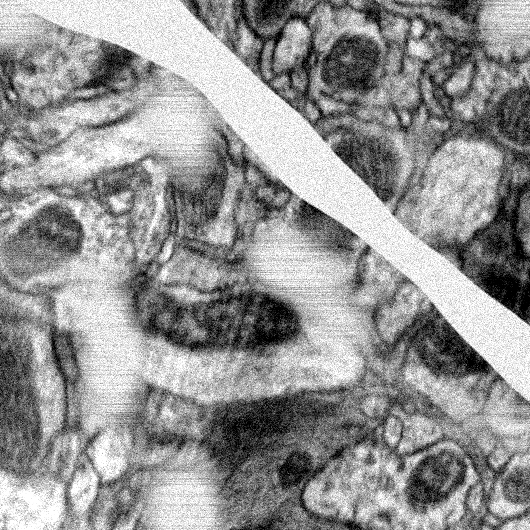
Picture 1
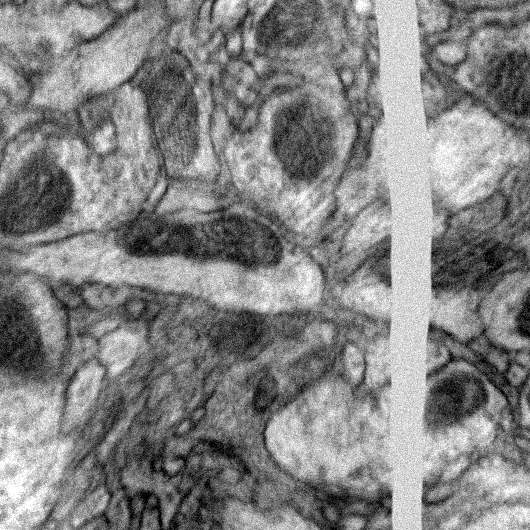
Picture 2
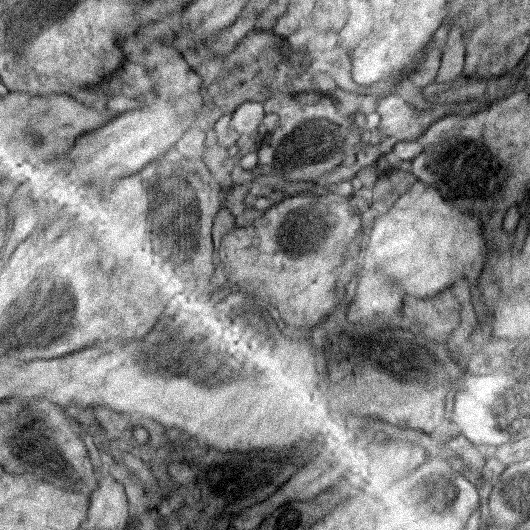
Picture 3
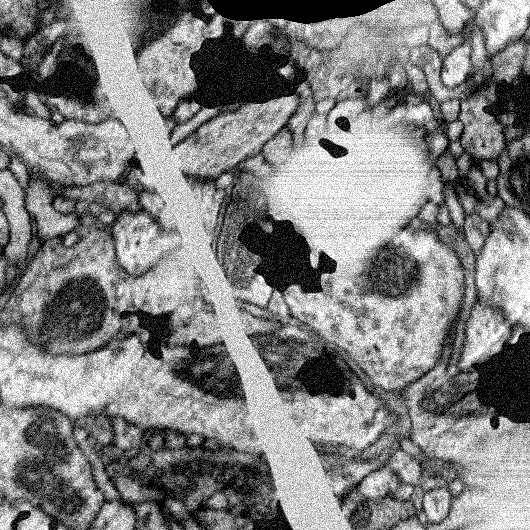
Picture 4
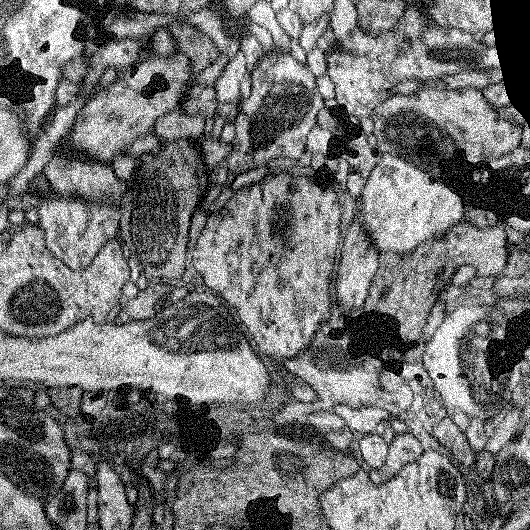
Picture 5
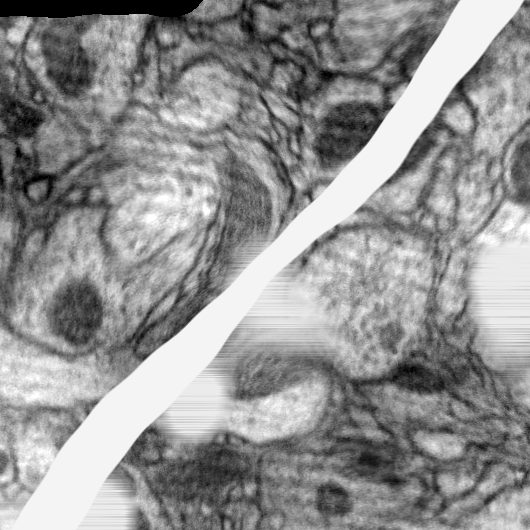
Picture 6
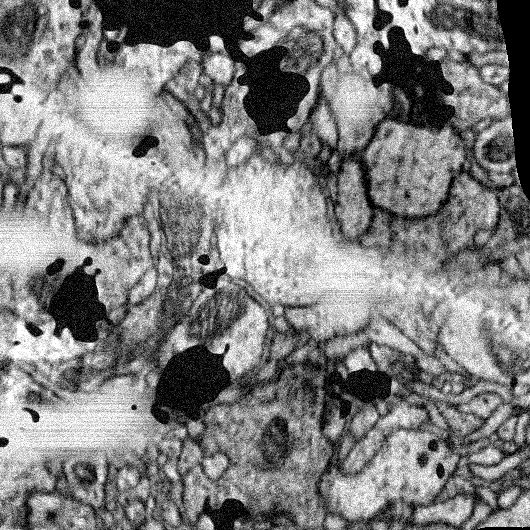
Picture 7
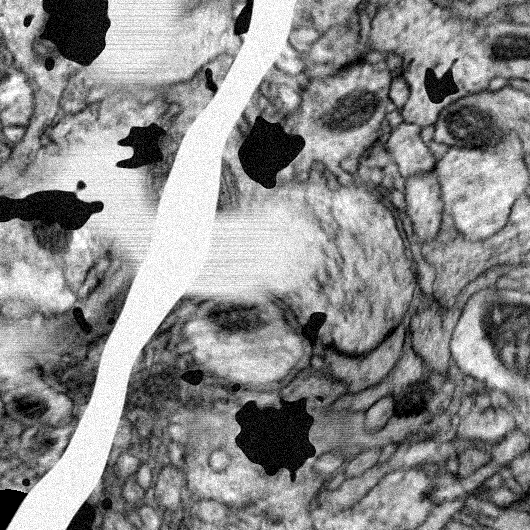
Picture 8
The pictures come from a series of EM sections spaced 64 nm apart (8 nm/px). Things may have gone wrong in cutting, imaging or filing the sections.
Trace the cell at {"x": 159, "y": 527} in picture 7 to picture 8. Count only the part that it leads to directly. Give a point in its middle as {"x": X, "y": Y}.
{"x": 147, "y": 519}

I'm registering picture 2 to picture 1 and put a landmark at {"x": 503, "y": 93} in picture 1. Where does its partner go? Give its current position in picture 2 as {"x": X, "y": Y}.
{"x": 501, "y": 61}

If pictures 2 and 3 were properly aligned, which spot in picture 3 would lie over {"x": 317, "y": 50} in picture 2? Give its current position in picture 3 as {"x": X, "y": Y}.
{"x": 333, "y": 163}

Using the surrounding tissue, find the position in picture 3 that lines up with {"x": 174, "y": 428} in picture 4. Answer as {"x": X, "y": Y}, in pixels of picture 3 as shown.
{"x": 161, "y": 424}

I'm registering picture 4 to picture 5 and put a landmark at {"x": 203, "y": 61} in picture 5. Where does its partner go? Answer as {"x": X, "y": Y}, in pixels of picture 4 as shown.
{"x": 328, "y": 93}

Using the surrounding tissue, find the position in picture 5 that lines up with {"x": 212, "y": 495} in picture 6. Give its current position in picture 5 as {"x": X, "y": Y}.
{"x": 129, "y": 453}

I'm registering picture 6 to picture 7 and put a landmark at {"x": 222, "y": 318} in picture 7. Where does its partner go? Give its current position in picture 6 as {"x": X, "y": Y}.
{"x": 265, "y": 376}

